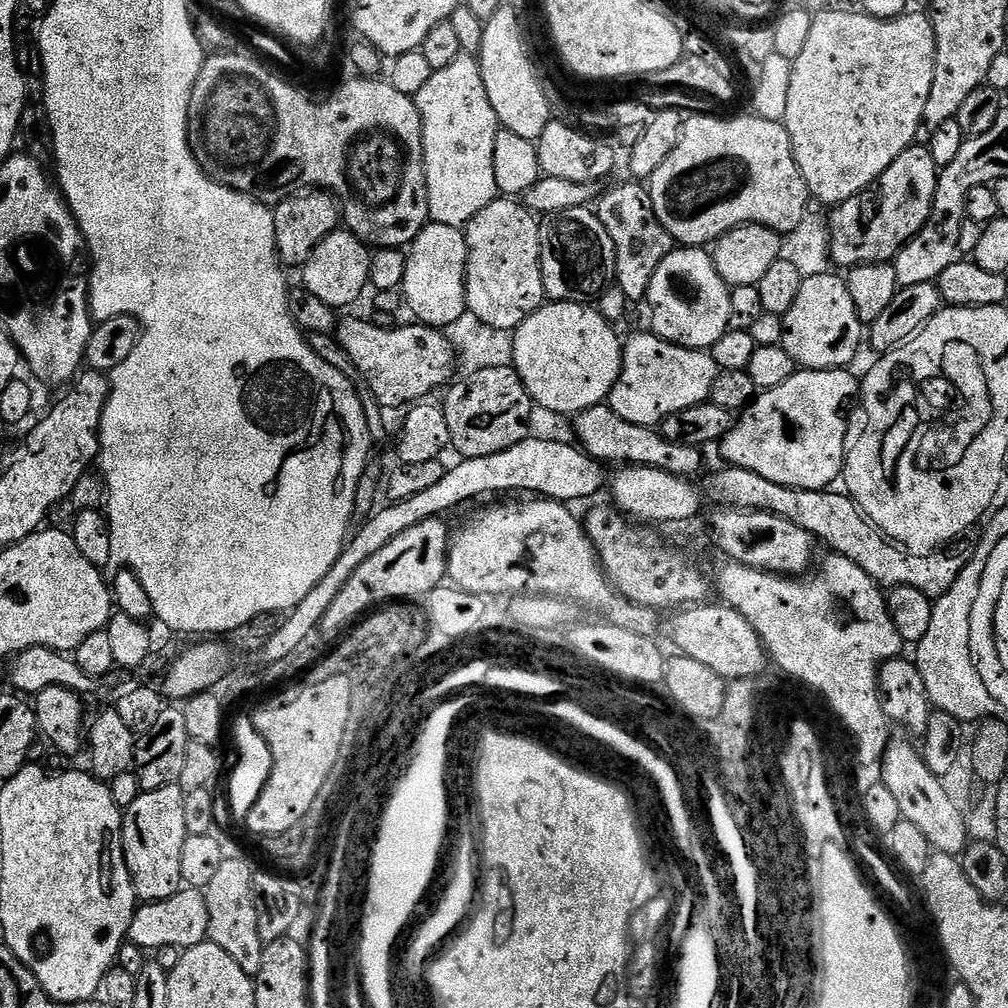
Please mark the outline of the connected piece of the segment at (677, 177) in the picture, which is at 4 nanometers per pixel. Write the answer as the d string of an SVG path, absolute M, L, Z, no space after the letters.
M755 114L737 120L719 120L716 116L691 116L684 121L682 138L674 154L654 170L646 187L654 202L658 222L666 226L680 246L708 246L742 224L757 224L787 234L810 212L810 193L792 153L790 134L779 120L767 120Z

